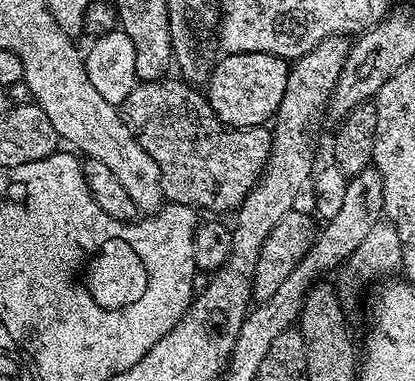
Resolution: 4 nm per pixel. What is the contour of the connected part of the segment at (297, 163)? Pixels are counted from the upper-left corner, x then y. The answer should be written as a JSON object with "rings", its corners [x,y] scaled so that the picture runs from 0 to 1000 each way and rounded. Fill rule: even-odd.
{"rings":[[[834,92],[795,94],[745,142],[723,147],[694,186],[687,247],[680,249],[677,278],[670,281],[653,331],[651,409],[624,478],[573,543],[578,551],[566,598],[554,612],[559,635],[542,696],[516,711],[511,740],[489,761],[494,782],[537,793],[549,814],[595,824],[610,777],[605,735],[617,714],[627,651],[655,609],[658,593],[708,549],[713,520],[742,486],[759,409],[764,325],[795,265],[800,226],[817,199],[819,176],[839,157],[843,118],[843,102]],[[554,735],[576,738],[566,756],[537,756]]]}

